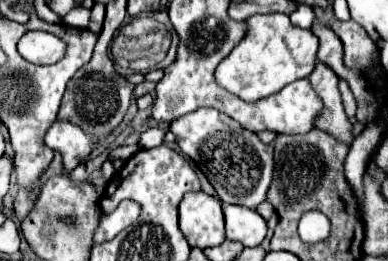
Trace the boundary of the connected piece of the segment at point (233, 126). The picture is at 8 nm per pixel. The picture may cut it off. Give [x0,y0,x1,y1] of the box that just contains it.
[171,109,273,209]

